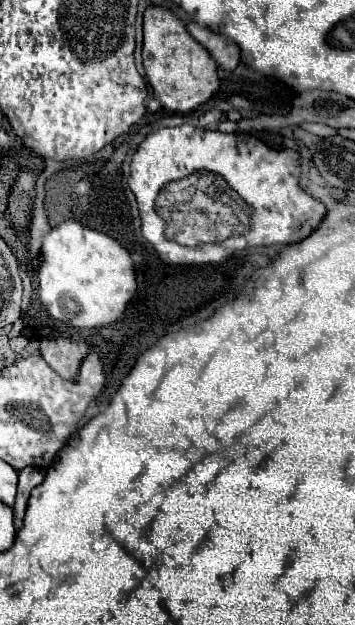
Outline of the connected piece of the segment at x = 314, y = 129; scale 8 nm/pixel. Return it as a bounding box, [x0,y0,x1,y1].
[301,124,337,136]

